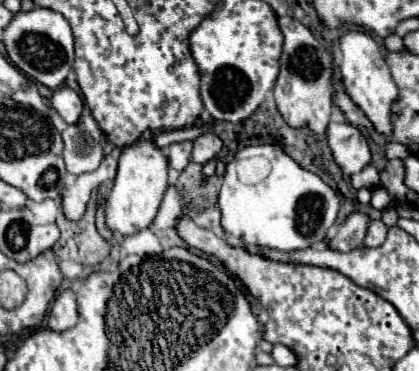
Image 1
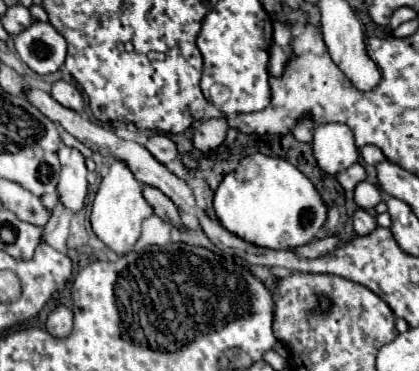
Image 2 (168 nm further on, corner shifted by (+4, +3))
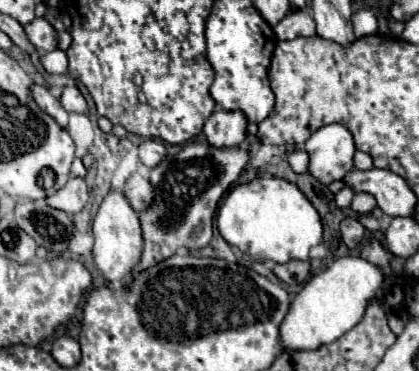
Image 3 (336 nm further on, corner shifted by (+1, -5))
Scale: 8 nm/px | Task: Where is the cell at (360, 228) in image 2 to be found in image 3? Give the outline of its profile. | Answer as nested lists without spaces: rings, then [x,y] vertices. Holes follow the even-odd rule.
[[[344,218],[340,222],[340,234],[342,234],[342,240],[346,242],[346,246],[350,250],[354,250],[354,248],[360,248],[360,244],[364,240],[364,226],[356,218]]]

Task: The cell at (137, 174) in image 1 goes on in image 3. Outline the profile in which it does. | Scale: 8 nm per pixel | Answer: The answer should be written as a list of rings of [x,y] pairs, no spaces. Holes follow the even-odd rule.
[[[110,192],[104,202],[98,208],[98,214],[94,218],[92,224],[94,230],[94,248],[92,248],[92,256],[94,256],[94,264],[96,268],[102,272],[102,276],[108,282],[118,282],[124,280],[132,268],[140,262],[140,254],[142,254],[142,230],[140,230],[140,220],[136,216],[136,212],[132,210],[132,206],[128,204],[126,196],[120,192]]]

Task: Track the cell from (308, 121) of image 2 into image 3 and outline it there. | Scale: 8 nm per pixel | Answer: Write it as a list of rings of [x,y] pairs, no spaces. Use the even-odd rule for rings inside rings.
[[[296,150],[288,156],[288,164],[296,174],[304,174],[308,170],[308,154],[304,150]]]

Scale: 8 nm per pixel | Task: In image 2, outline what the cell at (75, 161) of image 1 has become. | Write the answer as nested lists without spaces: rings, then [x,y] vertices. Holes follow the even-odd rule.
[[[63,144],[59,148],[59,160],[61,160],[61,178],[57,184],[59,198],[69,210],[79,212],[83,208],[83,200],[87,194],[85,156],[77,148],[69,148]]]

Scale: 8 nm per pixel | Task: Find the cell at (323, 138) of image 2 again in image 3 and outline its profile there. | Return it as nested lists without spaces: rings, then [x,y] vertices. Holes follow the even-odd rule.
[[[328,124],[316,130],[304,142],[304,150],[310,156],[308,172],[326,186],[342,180],[354,168],[354,140],[342,124]]]

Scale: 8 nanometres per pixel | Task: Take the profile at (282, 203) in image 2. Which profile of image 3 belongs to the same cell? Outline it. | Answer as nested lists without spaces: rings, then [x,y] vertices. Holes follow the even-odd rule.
[[[256,178],[232,188],[218,210],[216,224],[230,246],[236,246],[258,262],[272,260],[284,264],[290,260],[308,260],[310,248],[322,242],[322,222],[316,208],[296,184],[282,178]]]

